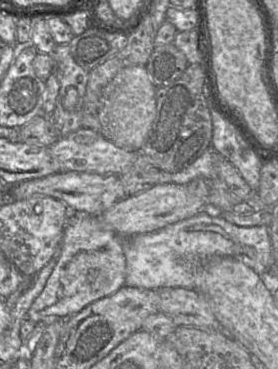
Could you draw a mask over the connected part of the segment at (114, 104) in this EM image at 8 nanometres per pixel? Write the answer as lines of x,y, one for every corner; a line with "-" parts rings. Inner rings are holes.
145,65
128,66
120,70
102,92
100,133
108,140
129,151
140,152
156,114
156,87

